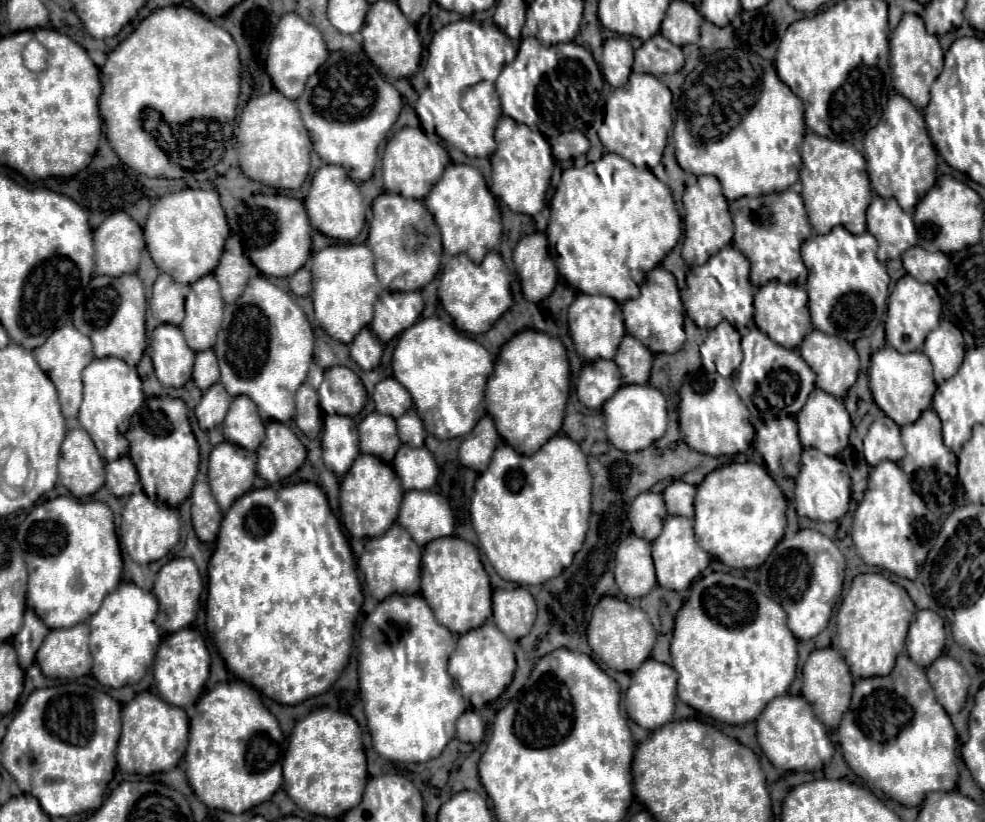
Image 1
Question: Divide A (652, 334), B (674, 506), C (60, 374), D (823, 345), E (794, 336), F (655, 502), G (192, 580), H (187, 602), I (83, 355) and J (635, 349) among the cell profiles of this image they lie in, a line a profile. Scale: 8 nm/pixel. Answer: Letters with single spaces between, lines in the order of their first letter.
A
B
C I
D
E
F
G H
J

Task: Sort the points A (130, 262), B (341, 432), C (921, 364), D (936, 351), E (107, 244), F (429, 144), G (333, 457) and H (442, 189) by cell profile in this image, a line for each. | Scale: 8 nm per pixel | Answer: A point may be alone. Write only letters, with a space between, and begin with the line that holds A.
A E
B G
C
D
F
H

